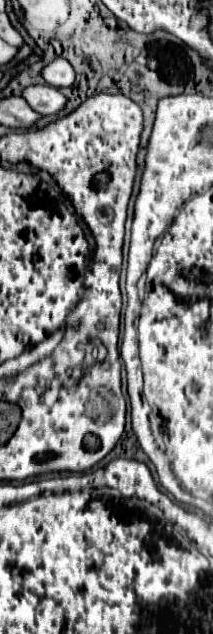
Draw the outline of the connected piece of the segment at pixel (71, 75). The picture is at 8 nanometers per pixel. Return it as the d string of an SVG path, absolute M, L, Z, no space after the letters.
M57 57L47 67L43 67L43 79L53 87L71 87L75 83L75 71L69 61Z

